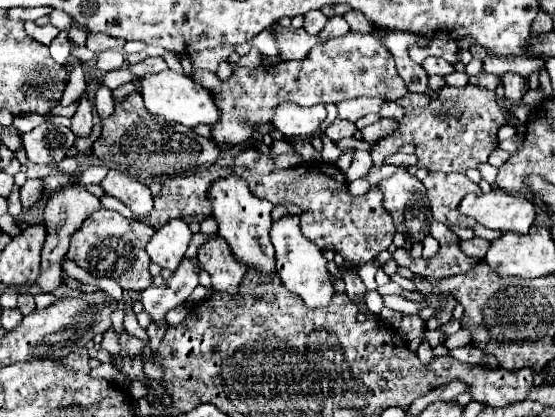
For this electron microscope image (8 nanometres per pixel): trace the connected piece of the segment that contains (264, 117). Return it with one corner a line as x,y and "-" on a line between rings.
348,32
342,38
318,42
302,62
288,60
278,62
274,66
234,68
228,80
220,80
210,70
192,70
190,78
202,88
206,88
214,96
216,106
220,108
218,122
210,126
212,140
216,144
234,144
240,148
256,140
254,128
272,122
274,108
284,100
312,106
330,102
338,104
346,98
358,96
380,96
386,100
398,100
408,94
408,88
398,76
394,58
388,48
372,34
358,32

